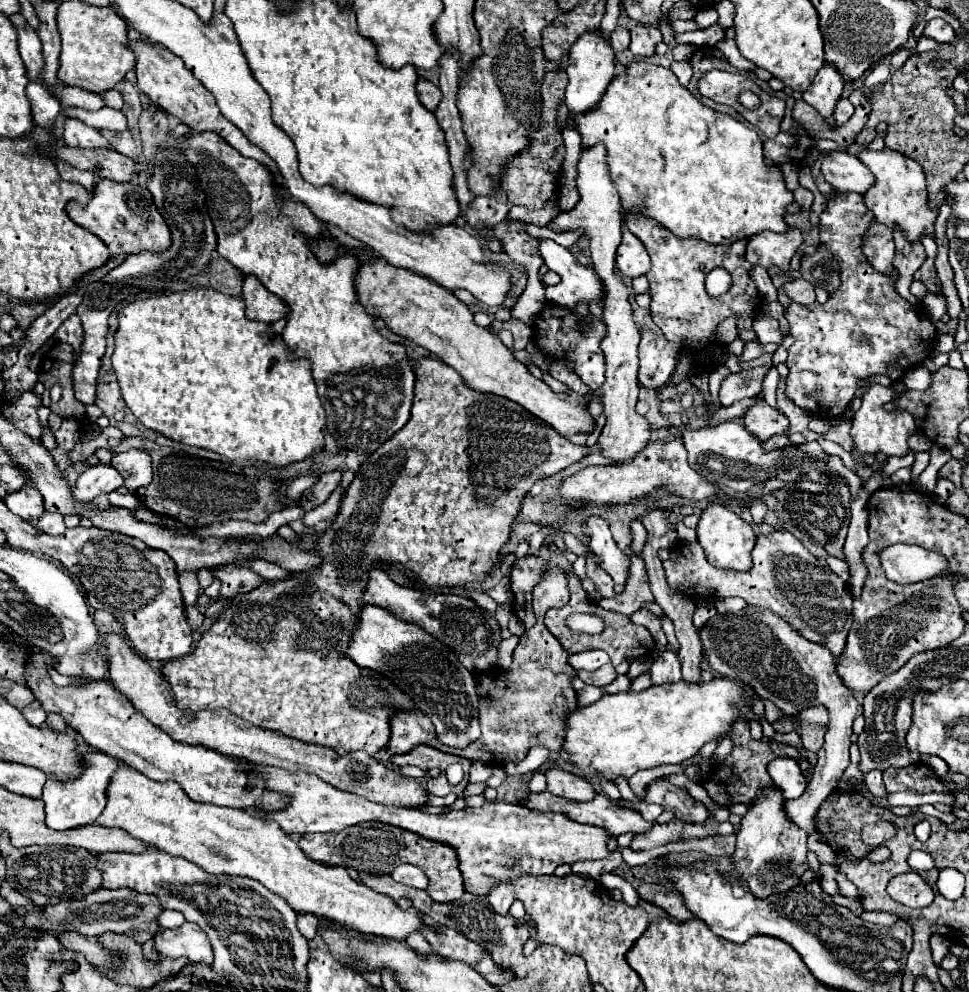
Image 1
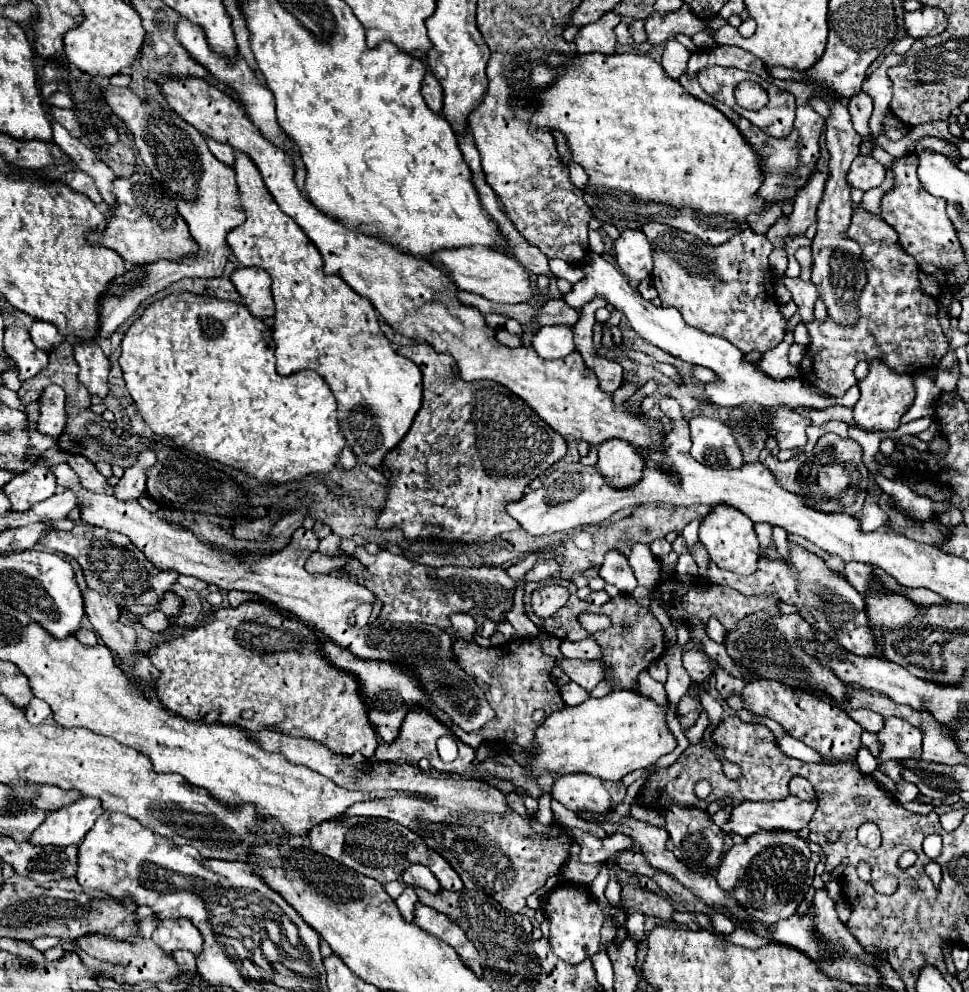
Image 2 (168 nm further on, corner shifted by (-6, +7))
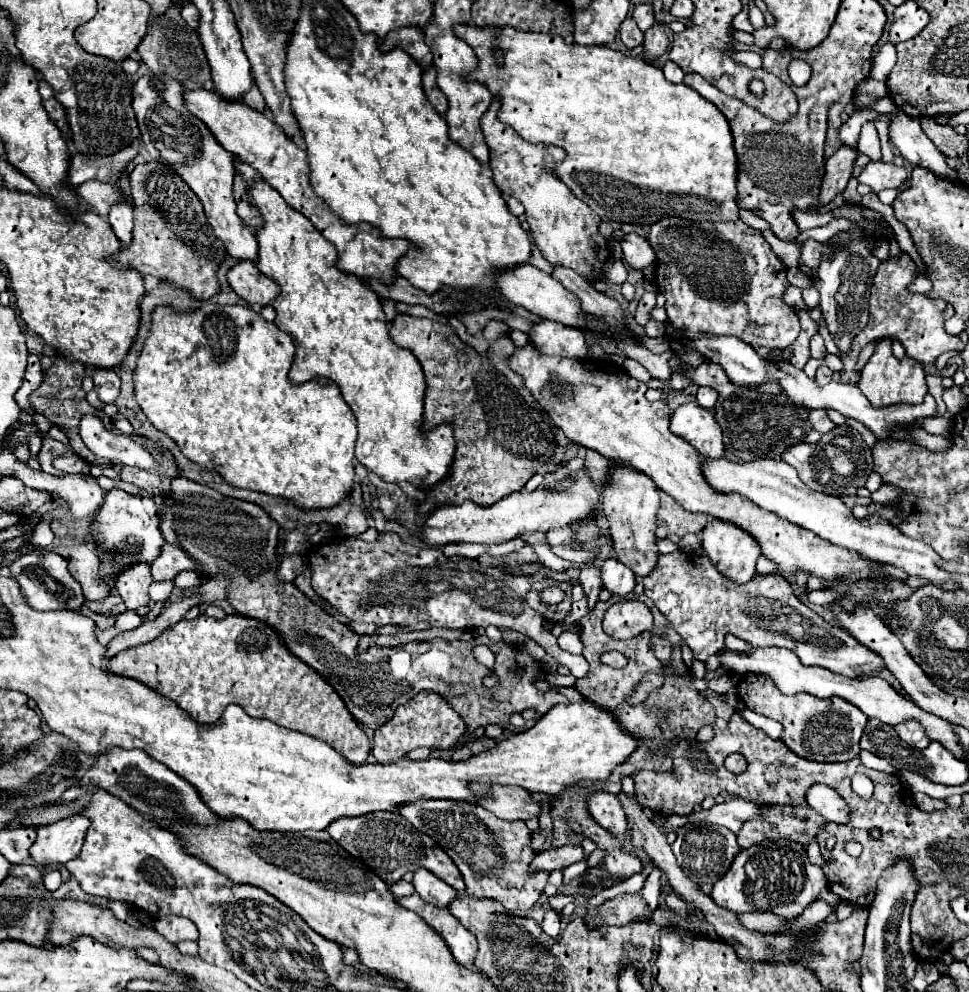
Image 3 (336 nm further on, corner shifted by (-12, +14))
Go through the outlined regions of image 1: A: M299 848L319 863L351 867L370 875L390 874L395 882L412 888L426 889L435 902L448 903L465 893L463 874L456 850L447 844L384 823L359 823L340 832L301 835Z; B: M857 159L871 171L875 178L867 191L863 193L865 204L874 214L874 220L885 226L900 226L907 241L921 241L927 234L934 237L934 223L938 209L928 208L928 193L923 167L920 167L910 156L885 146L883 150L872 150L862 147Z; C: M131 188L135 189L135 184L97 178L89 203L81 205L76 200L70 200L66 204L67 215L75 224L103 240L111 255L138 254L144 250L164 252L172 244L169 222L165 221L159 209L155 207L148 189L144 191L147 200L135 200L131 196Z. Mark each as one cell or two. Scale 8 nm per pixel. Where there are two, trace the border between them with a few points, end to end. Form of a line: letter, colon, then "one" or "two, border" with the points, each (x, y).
A: two, border (389, 873), (401, 863), (412, 863), (427, 878), (426, 889)
B: one
C: one

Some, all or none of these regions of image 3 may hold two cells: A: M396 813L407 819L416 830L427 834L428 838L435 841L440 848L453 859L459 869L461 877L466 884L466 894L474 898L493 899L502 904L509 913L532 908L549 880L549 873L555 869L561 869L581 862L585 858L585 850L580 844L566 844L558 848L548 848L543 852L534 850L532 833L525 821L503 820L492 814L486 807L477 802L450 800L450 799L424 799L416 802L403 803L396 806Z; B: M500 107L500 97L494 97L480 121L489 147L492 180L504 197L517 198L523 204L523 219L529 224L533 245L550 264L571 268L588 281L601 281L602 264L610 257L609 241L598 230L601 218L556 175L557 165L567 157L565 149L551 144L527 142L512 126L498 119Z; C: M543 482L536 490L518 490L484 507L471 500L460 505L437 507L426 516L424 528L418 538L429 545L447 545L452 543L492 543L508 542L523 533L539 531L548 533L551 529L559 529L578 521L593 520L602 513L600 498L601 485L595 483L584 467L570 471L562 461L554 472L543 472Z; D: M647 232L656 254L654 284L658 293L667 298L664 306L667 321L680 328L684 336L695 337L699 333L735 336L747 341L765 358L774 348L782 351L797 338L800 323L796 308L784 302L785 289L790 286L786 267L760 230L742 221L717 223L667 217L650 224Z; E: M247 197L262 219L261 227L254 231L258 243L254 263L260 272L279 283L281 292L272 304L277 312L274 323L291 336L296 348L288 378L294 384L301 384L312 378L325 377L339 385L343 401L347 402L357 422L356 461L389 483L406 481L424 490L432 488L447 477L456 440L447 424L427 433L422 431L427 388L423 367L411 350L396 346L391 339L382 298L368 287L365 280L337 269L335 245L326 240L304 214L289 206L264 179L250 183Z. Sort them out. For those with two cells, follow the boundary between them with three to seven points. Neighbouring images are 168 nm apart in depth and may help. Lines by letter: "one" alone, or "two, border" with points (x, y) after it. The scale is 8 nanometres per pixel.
A: two, border (538, 852), (532, 865), (549, 872)
B: one
C: one
D: one
E: one

